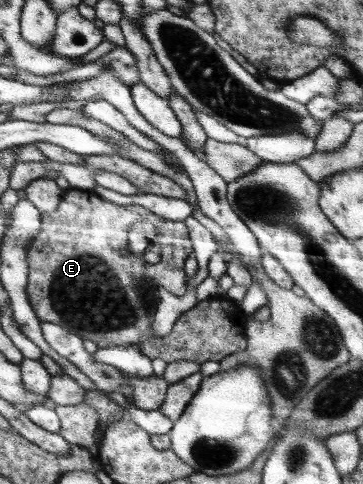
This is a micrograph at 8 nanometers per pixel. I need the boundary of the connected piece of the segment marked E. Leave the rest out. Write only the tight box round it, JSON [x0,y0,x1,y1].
[26,188,250,365]

